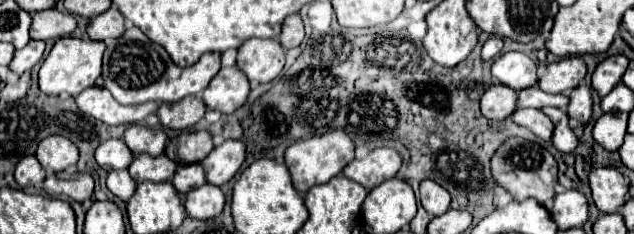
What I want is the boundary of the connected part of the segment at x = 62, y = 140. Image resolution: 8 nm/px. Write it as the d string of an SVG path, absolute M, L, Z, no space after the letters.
M46 137L38 145L36 159L48 173L58 173L78 163L78 147L66 137Z

